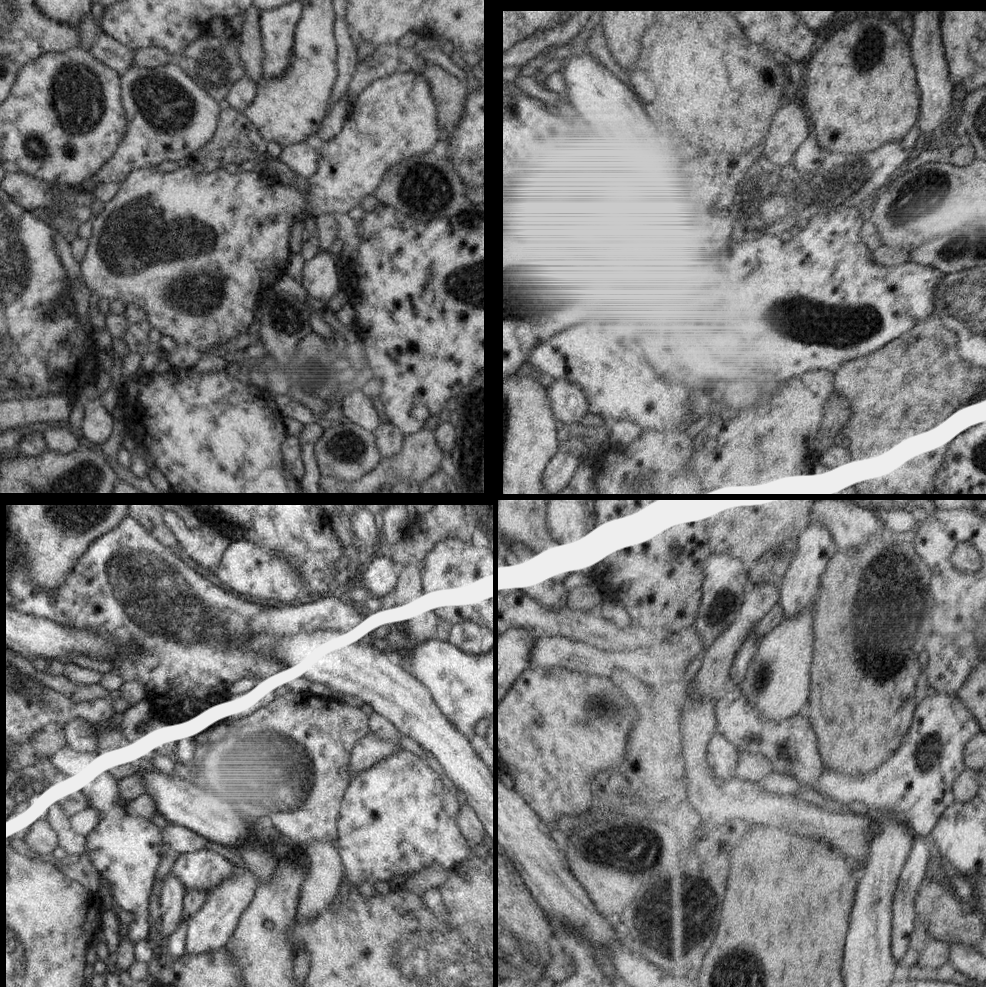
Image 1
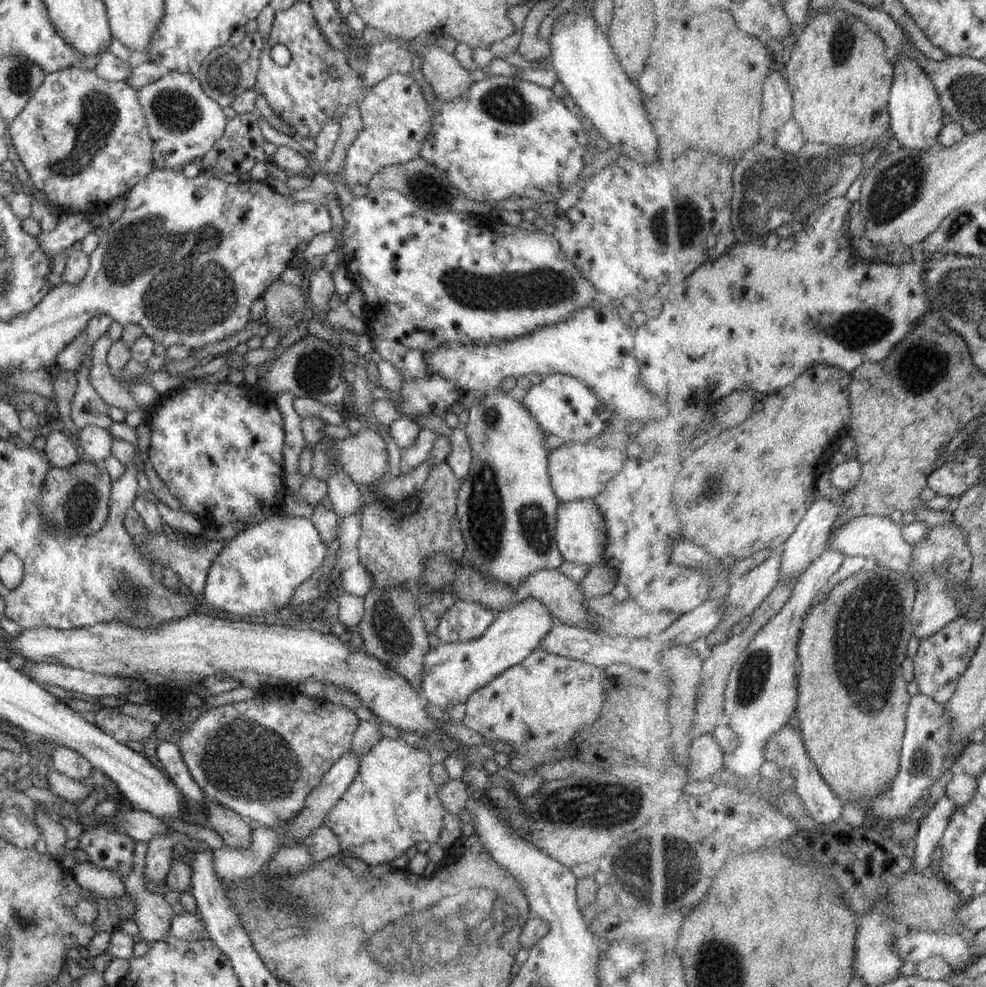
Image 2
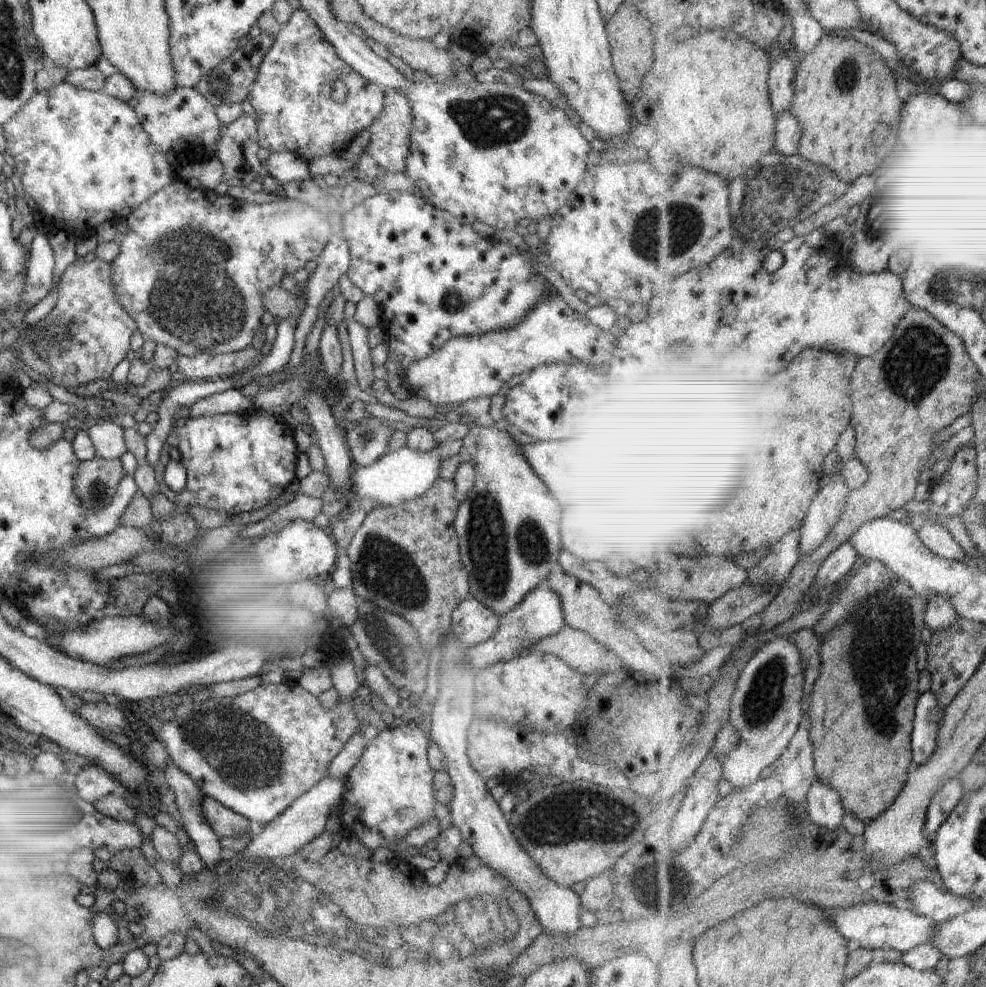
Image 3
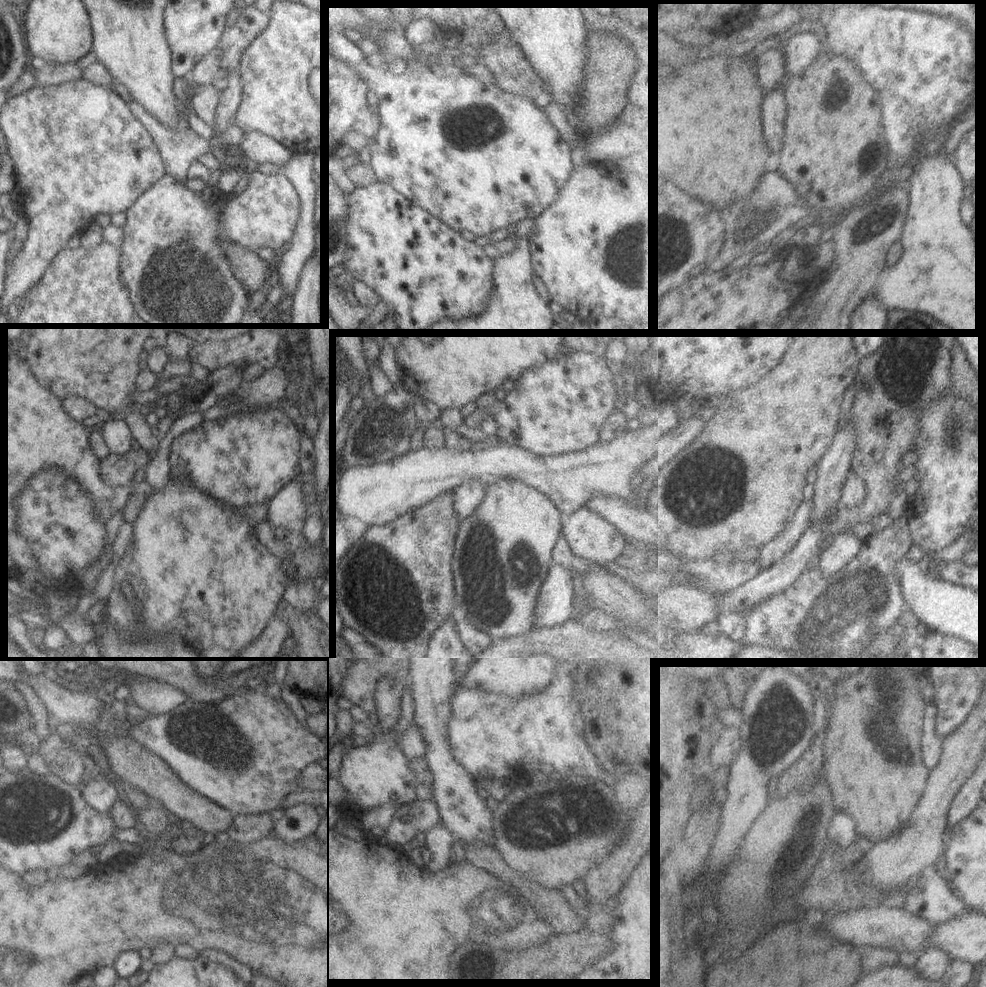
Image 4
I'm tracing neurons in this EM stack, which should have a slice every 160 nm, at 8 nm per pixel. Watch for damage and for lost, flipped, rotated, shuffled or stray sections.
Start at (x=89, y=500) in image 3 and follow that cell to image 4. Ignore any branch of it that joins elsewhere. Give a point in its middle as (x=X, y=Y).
(x=116, y=471)

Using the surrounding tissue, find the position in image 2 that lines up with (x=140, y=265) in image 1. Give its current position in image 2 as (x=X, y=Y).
(x=143, y=277)

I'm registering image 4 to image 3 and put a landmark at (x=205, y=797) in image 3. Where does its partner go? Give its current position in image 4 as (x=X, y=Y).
(x=200, y=796)

